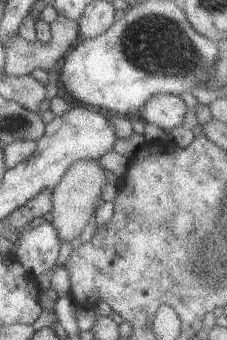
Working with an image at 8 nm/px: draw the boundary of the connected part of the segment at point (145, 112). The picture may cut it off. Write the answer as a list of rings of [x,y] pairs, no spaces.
[[[156,94],[139,109],[140,120],[169,132],[183,125],[186,106],[178,95]]]

